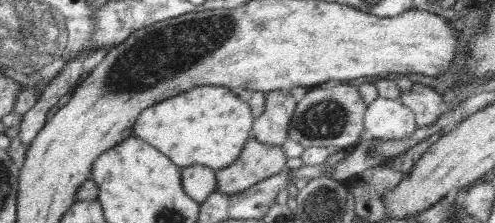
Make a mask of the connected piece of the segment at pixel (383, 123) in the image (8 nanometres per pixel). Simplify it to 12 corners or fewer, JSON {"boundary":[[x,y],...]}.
{"boundary":[[378,96],[366,109],[366,135],[406,139],[418,129],[399,100]]}

